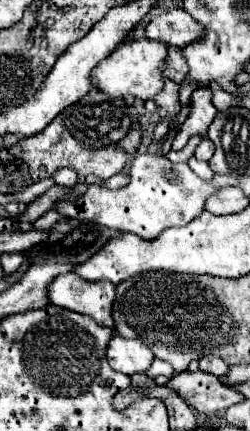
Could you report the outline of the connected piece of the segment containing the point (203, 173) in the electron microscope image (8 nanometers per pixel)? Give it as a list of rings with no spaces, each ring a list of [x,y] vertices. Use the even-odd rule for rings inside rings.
[[[190,158],[188,166],[196,172],[196,176],[201,177],[202,179],[210,181],[214,176],[214,172],[211,170],[210,166],[208,166],[208,162],[200,162],[200,160],[196,160],[196,158]]]

